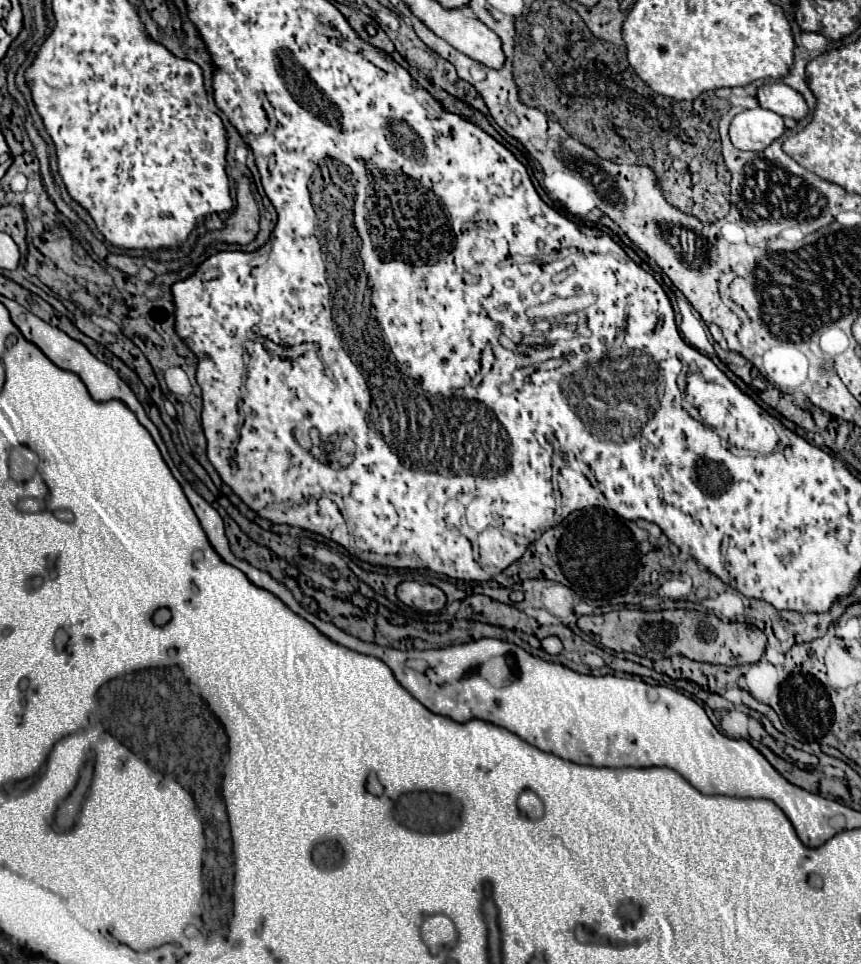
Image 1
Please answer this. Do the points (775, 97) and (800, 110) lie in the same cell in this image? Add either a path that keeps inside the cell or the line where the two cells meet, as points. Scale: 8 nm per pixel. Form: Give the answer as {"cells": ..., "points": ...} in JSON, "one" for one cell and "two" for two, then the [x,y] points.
{"cells":"one","points":[[778,95]]}

